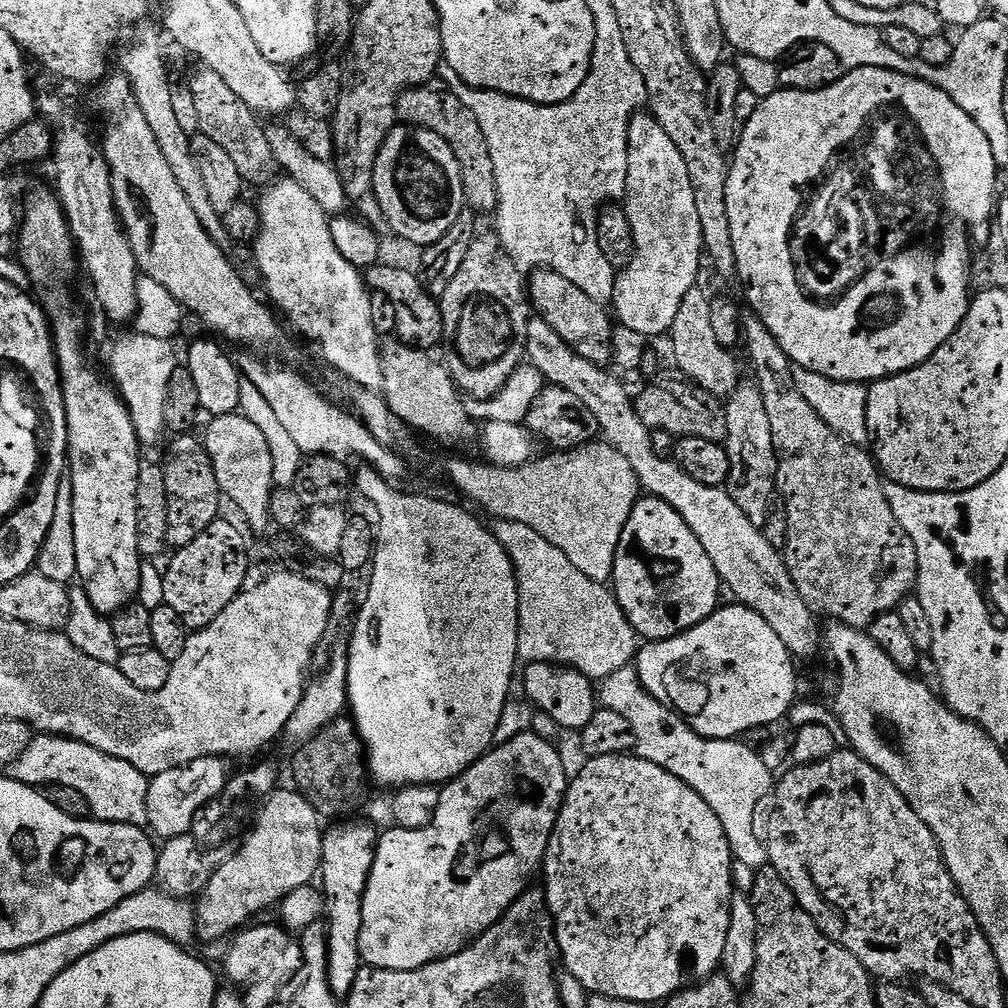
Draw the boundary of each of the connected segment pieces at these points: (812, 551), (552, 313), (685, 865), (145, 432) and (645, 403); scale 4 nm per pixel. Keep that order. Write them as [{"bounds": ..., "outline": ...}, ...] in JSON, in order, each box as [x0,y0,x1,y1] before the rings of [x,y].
[{"bounds":[742,314,918,630],"outline":[[[748,314],[745,320],[743,317],[742,340],[743,343],[744,340],[748,343],[748,360],[752,363],[753,370],[756,371],[754,382],[760,387],[762,402],[766,406],[766,418],[770,418],[770,430],[774,438],[776,461],[778,462],[776,486],[779,495],[781,497],[784,495],[784,500],[788,503],[788,541],[782,544],[782,555],[786,566],[790,570],[790,578],[794,578],[794,586],[798,586],[798,594],[802,594],[802,598],[812,608],[813,612],[821,617],[829,616],[827,618],[829,621],[838,624],[845,624],[851,628],[861,630],[867,629],[869,624],[876,621],[876,617],[884,612],[897,611],[901,602],[913,595],[916,579],[918,578],[918,550],[914,550],[914,542],[910,538],[910,534],[906,534],[906,530],[902,530],[902,522],[898,522],[898,518],[894,518],[894,510],[890,510],[890,502],[886,502],[884,480],[875,459],[861,445],[851,444],[846,437],[839,436],[820,417],[818,410],[814,410],[814,406],[810,406],[810,402],[806,402],[806,398],[796,389],[796,383],[792,377],[794,365],[789,360],[786,350],[778,344],[778,338],[774,338],[774,334],[770,334],[770,330],[761,322],[759,316]]]},{"bounds":[526,268,614,366],"outline":[[[551,268],[533,271],[527,277],[526,291],[535,315],[546,321],[550,328],[558,334],[558,338],[562,338],[567,344],[570,344],[582,358],[601,366],[613,363],[614,320],[605,305],[590,298],[590,294],[586,294],[586,290],[578,290],[578,286],[574,286],[574,282],[570,282],[570,278],[562,278],[562,274],[552,271]]]},{"bounds":[542,754,734,1006],"outline":[[[635,754],[593,756],[587,763],[577,776],[575,773],[571,777],[542,865],[542,891],[548,900],[552,920],[556,923],[558,956],[566,971],[574,974],[589,994],[642,1002],[645,1006],[652,1006],[659,1000],[660,1003],[666,1002],[671,996],[684,991],[689,983],[688,972],[696,976],[692,978],[707,978],[720,968],[722,950],[726,950],[726,933],[730,930],[730,906],[734,891],[732,847],[722,822],[718,822],[718,814],[706,806],[706,798],[686,786],[682,778],[674,778],[670,770],[662,770],[662,766],[654,766],[654,762],[646,762]]]},{"bounds":[112,330,178,447],"outline":[[[135,330],[129,331],[129,336],[124,336],[112,348],[112,376],[114,387],[124,399],[124,405],[128,407],[130,418],[134,422],[134,430],[141,445],[145,447],[158,443],[166,434],[164,426],[164,407],[166,406],[166,394],[170,386],[170,378],[178,366],[173,341],[162,338],[150,338]]]},{"bounds":[634,370,728,444],"outline":[[[679,370],[661,371],[651,382],[645,383],[645,388],[640,393],[635,393],[634,403],[638,418],[652,431],[669,431],[674,437],[697,436],[706,438],[710,442],[724,444],[728,439],[728,410],[725,401],[718,396],[712,396],[708,392],[701,392],[692,379]]]}]

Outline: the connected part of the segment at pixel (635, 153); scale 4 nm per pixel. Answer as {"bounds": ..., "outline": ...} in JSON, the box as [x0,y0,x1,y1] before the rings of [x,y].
{"bounds":[611,110,706,338],"outline":[[[648,110],[637,111],[630,122],[630,130],[628,131],[628,161],[626,162],[626,190],[622,197],[622,207],[626,218],[630,218],[630,230],[634,230],[636,255],[632,257],[632,260],[626,267],[619,269],[616,273],[611,303],[615,319],[618,321],[619,327],[634,330],[646,338],[660,336],[663,332],[664,335],[671,333],[674,326],[674,318],[678,318],[678,310],[682,307],[682,298],[686,298],[686,294],[690,294],[690,290],[697,287],[699,280],[696,279],[700,276],[700,259],[703,261],[706,253],[704,250],[704,239],[702,238],[702,222],[698,222],[698,209],[696,209],[694,203],[694,189],[690,186],[690,174],[686,171],[686,161],[682,158],[682,150],[678,150],[678,146],[674,146],[674,141],[670,138],[670,134],[666,134],[666,130],[662,130],[662,126],[652,117],[651,111]]]}

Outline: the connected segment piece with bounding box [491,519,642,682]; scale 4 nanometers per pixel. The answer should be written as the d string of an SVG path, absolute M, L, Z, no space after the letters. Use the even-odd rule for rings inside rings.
M497 519L491 525L493 534L502 542L516 571L518 586L518 650L517 657L524 664L551 662L563 664L565 668L576 668L594 682L607 679L610 674L629 667L635 661L641 647L641 637L626 618L622 606L617 602L611 587L601 581L586 578L558 546L550 546L538 530L530 530L523 522L510 522Z

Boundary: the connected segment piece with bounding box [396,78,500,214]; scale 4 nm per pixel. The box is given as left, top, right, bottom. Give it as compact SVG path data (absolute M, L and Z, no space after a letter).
M433 78L427 84L407 88L396 103L396 118L401 125L428 128L438 134L454 150L458 166L462 170L464 202L477 214L495 213L498 198L498 178L494 178L494 158L490 158L490 146L486 146L486 134L470 109L439 79Z

